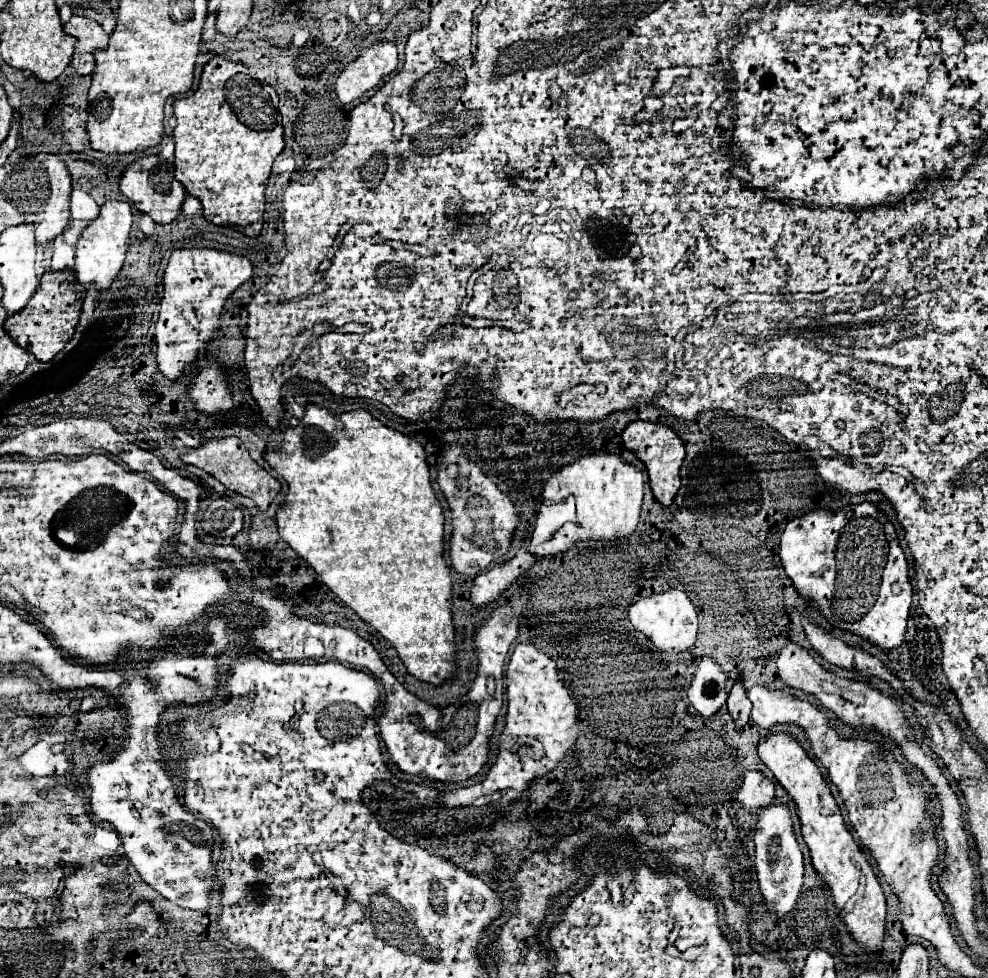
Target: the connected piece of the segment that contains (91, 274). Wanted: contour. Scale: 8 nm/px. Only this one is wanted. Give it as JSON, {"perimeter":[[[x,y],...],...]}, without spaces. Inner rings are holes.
{"perimeter":[[[107,201],[101,207],[99,217],[83,231],[79,243],[77,243],[77,257],[75,257],[75,277],[83,285],[95,285],[97,291],[111,289],[111,283],[117,279],[123,261],[125,251],[129,245],[129,231],[131,231],[133,215],[131,205],[125,201]]]}

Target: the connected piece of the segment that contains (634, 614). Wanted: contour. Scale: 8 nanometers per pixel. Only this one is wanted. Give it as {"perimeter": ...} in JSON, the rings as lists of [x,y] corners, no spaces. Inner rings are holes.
{"perimeter":[[[671,589],[647,599],[639,599],[637,603],[633,603],[629,607],[629,619],[631,625],[641,631],[659,651],[673,655],[673,653],[681,653],[687,651],[695,645],[695,637],[697,637],[697,611],[693,607],[693,603],[689,601],[687,593]]]}

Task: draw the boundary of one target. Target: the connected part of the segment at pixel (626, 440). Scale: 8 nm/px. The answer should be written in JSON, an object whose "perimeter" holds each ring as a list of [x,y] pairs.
{"perimeter":[[[633,421],[625,431],[623,431],[623,445],[637,455],[639,461],[645,463],[645,469],[649,473],[649,485],[653,491],[653,497],[657,503],[663,507],[669,507],[679,491],[679,467],[685,457],[685,445],[683,441],[667,427],[659,423],[649,423],[649,421]]]}

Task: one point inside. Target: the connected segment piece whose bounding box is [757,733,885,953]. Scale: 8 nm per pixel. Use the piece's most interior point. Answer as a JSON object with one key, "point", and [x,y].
{"point":[838,861]}

